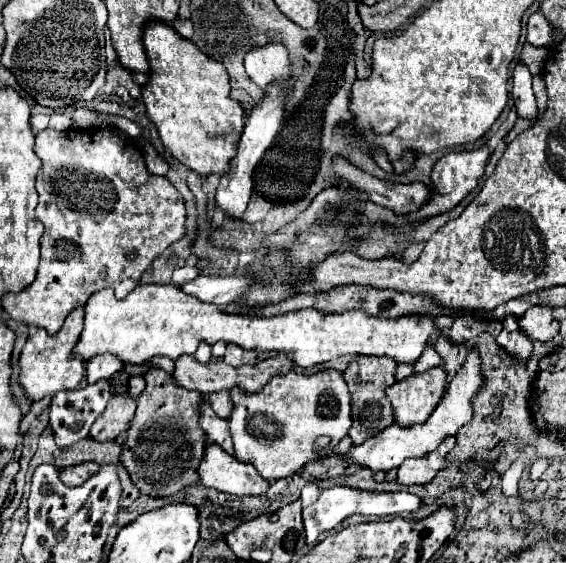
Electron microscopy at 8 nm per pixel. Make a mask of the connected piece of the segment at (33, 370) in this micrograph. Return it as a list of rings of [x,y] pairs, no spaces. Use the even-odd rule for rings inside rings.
[[[84,304],[70,312],[58,334],[50,336],[44,328],[38,328],[36,334],[30,336],[24,344],[24,350],[20,354],[20,384],[28,392],[30,400],[36,402],[46,394],[54,396],[60,390],[74,390],[80,384],[84,376],[84,360],[78,354],[74,354],[74,344],[78,342],[78,336],[82,332],[82,318]]]

